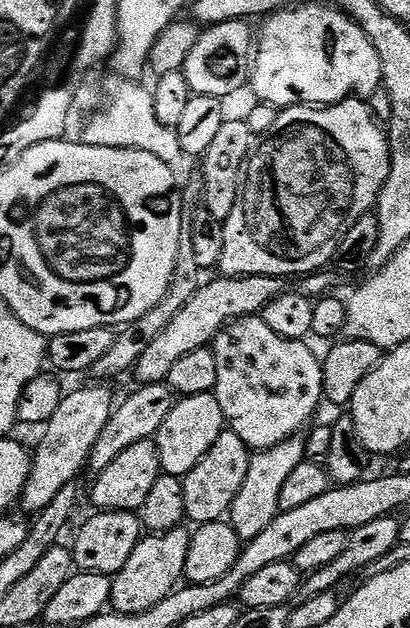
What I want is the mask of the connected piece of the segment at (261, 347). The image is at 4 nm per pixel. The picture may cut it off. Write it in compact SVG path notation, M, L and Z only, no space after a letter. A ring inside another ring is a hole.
M257 315L255 317L243 317L237 321L233 321L231 325L227 325L218 336L215 341L212 342L210 348L214 359L218 363L218 383L214 390L218 403L222 403L222 411L224 412L224 420L227 428L234 435L238 435L238 439L242 439L242 443L246 443L249 450L259 451L261 449L269 449L274 447L278 443L282 443L286 439L297 436L301 432L300 428L311 419L316 413L316 408L322 405L324 401L324 367L321 358L316 357L314 350L308 346L307 340L301 339L299 341L291 341L286 339L282 335L278 335L278 331L270 331L268 324L264 322L263 316Z

